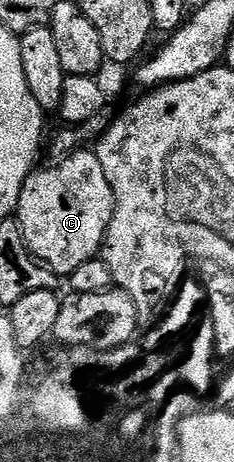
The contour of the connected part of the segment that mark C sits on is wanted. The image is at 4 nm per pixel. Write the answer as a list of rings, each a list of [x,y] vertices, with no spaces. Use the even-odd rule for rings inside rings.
[[[76,150],[52,168],[41,168],[32,171],[21,190],[17,209],[19,229],[36,260],[56,276],[66,278],[81,262],[100,255],[113,218],[115,195],[94,151]]]

